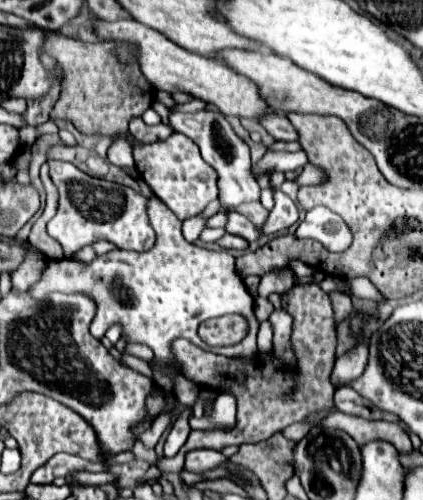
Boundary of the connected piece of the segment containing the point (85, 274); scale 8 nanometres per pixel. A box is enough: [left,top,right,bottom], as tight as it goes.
[31,198,259,394]

